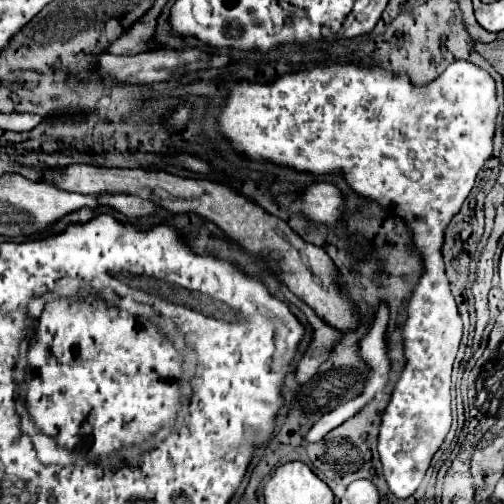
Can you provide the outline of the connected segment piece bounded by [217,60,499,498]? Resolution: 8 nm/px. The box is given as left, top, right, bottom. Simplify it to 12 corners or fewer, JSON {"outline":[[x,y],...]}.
{"outline":[[339,62],[225,82],[237,154],[409,226],[423,276],[381,414],[409,498],[451,428],[441,246],[493,152],[495,82]]}

